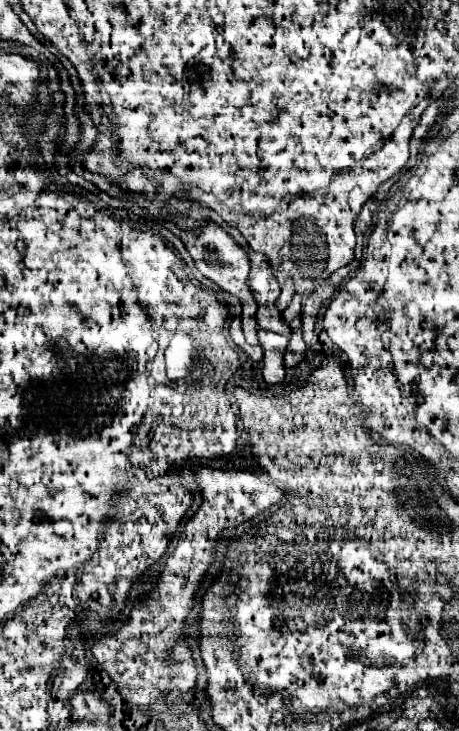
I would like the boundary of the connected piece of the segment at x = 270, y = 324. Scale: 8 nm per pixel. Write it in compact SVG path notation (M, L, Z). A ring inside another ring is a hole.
M260 308L258 310L258 326L270 332L278 332L278 334L290 334L286 322L282 320L282 314L276 308Z

